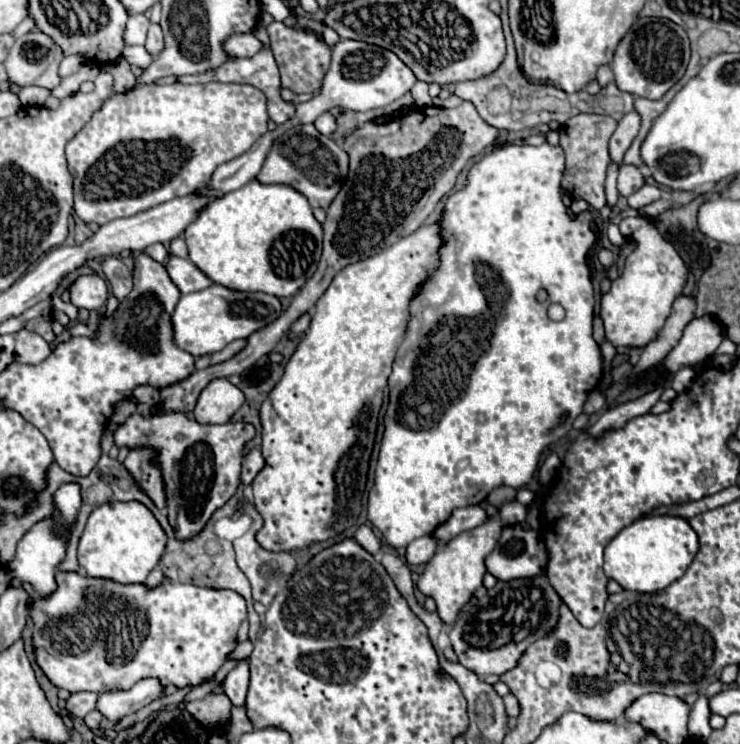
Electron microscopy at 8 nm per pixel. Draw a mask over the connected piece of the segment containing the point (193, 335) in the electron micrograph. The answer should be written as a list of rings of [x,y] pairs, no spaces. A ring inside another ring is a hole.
[[[216,283],[202,291],[182,295],[172,315],[174,341],[178,343],[180,349],[192,353],[194,357],[200,357],[200,355],[216,353],[236,339],[250,337],[254,331],[262,329],[282,313],[280,301],[276,297],[268,297],[268,295],[256,297],[256,295],[258,293],[232,291]]]

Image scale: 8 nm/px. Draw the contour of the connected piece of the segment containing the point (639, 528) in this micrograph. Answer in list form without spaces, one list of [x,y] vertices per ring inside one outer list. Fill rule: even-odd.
[[[648,515],[624,527],[604,551],[604,571],[624,589],[656,593],[680,579],[698,553],[698,535],[690,523],[672,515]]]

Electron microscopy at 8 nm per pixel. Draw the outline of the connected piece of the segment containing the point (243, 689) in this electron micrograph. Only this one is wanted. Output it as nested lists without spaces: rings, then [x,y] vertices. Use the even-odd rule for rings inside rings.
[[[240,661],[238,667],[234,667],[226,679],[224,679],[224,693],[232,701],[232,705],[242,707],[246,703],[246,693],[248,693],[248,663]]]

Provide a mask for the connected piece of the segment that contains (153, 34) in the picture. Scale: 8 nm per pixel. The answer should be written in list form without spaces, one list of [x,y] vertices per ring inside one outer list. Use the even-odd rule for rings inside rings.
[[[156,23],[150,25],[150,29],[148,29],[148,39],[146,39],[146,45],[144,45],[144,47],[148,49],[148,53],[150,53],[152,57],[158,57],[158,55],[164,51],[164,39],[162,39],[162,29],[160,29],[160,25],[156,25]]]

